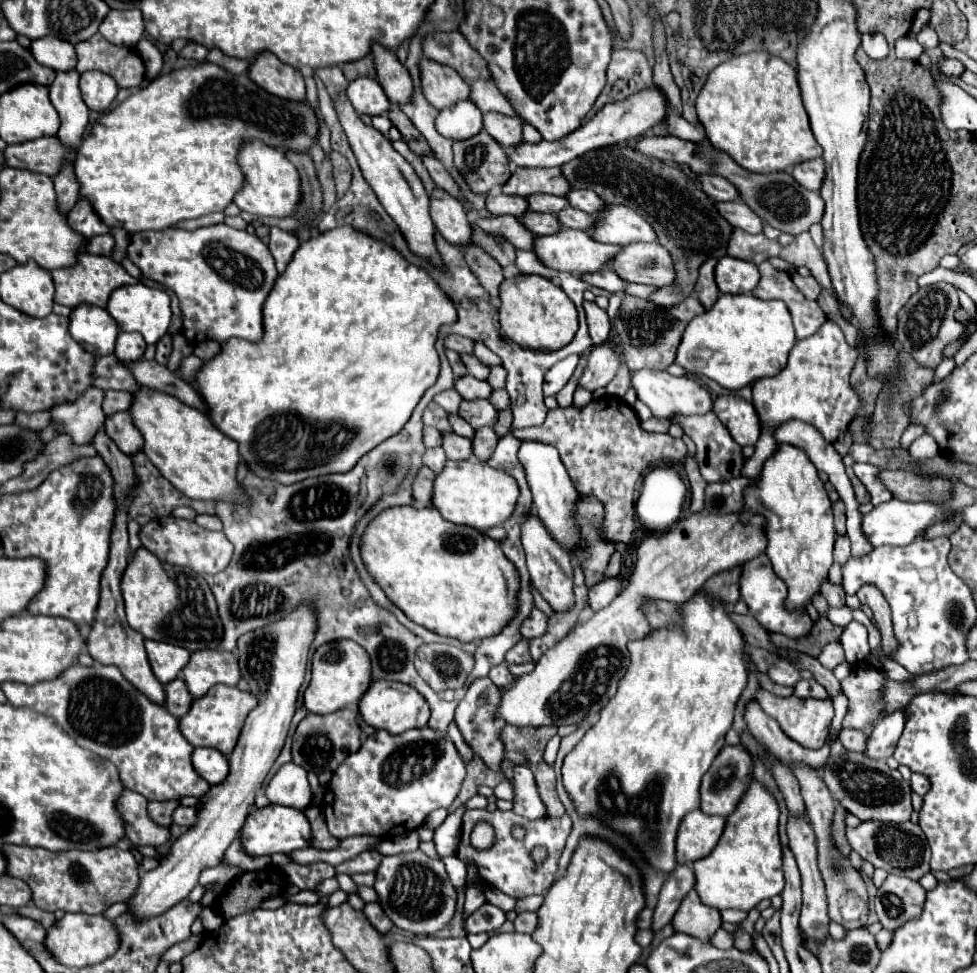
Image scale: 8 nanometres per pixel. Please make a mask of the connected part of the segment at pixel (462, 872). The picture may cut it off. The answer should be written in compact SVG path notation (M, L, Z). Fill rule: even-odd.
M456 855L446 857L446 859L442 859L442 861L444 861L444 865L446 865L446 871L448 871L448 877L450 877L452 885L454 885L456 889L462 887L462 885L466 885L466 865L464 865Z

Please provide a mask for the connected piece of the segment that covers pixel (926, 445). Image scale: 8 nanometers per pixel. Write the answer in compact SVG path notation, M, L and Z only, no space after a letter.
M922 435L922 437L918 437L918 439L908 447L908 453L910 453L910 457L914 457L914 459L932 459L932 457L936 457L940 451L938 451L936 441L934 441L930 435Z

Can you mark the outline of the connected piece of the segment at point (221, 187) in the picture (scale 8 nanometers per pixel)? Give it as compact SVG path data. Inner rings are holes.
M200 63L156 77L148 87L104 115L94 125L92 135L82 141L74 171L80 181L80 195L92 201L94 211L106 225L124 227L128 233L166 229L184 219L224 211L234 201L244 183L242 169L238 167L242 143L258 139L284 153L310 153L318 133L318 115L308 101L290 103L288 99L276 99L248 79L246 73L232 75L214 63Z

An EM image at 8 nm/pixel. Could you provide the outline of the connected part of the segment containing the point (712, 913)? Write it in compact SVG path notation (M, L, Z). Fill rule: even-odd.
M692 889L692 891L684 897L682 905L678 907L672 923L674 923L674 929L676 929L676 931L688 933L688 935L698 937L698 939L702 939L702 941L708 941L708 937L710 937L716 929L720 929L722 919L720 919L718 909L706 907L706 905L700 901L698 893Z

